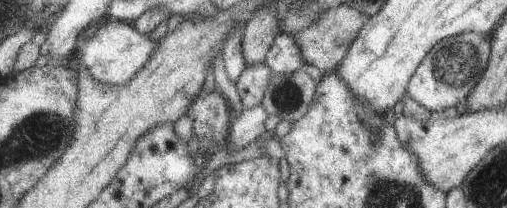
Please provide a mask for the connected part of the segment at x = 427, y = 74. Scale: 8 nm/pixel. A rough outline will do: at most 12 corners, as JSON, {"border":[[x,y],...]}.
{"border":[[486,35],[431,46],[406,94],[441,113],[466,99],[487,65]]}

